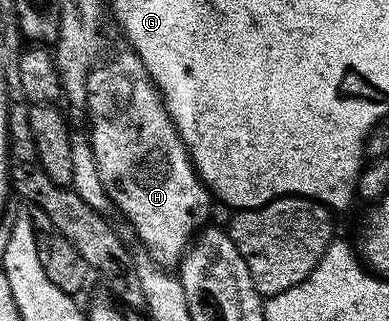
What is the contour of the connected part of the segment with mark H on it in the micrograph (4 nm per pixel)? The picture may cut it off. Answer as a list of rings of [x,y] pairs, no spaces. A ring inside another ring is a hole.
[[[126,50],[113,62],[105,66],[98,65],[90,71],[86,86],[86,111],[91,116],[89,139],[92,154],[112,207],[129,220],[154,265],[168,270],[176,267],[184,258],[197,231],[209,220],[213,196],[198,176],[190,160],[188,146],[179,136],[166,111],[164,99],[136,53]]]

